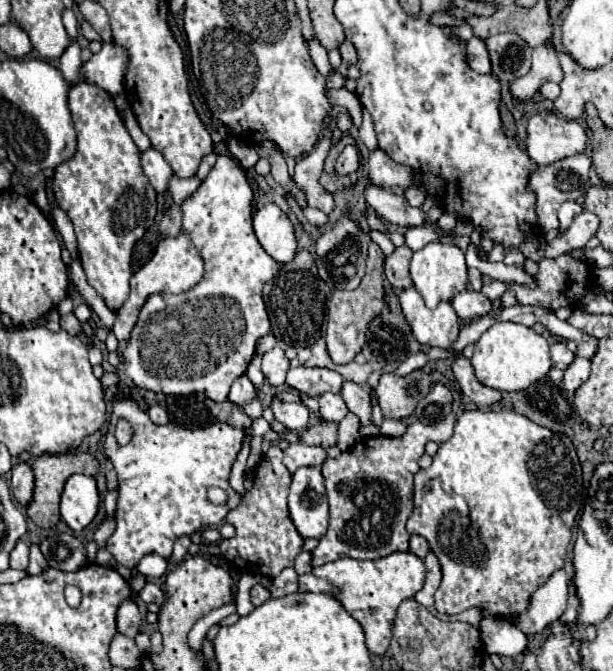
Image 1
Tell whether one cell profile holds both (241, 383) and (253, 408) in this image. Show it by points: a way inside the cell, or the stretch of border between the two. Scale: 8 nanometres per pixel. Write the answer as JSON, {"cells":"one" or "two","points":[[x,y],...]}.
{"cells":"two","points":[[243,407],[245,404],[247,404],[247,402],[250,402],[255,397],[257,390]]}

